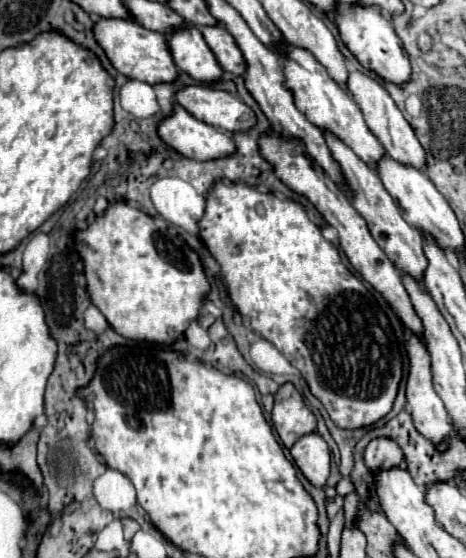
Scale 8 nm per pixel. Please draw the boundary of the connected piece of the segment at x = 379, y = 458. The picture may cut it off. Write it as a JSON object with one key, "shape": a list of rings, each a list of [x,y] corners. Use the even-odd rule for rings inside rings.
{"shape":[[[374,439],[366,447],[364,453],[364,463],[370,471],[370,475],[378,475],[380,471],[388,471],[392,467],[398,467],[402,463],[402,451],[392,439]]]}

